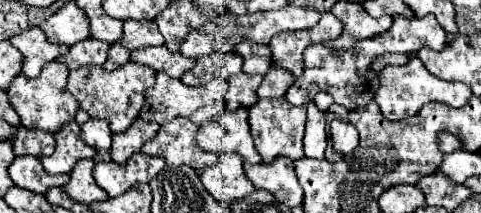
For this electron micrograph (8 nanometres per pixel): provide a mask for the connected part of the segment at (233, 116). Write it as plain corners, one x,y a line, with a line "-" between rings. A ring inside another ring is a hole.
248,108
224,110
216,114
208,122
204,122
196,134
196,142
202,150
224,154
238,152
246,162
260,164
262,156
254,148
250,124
248,124

